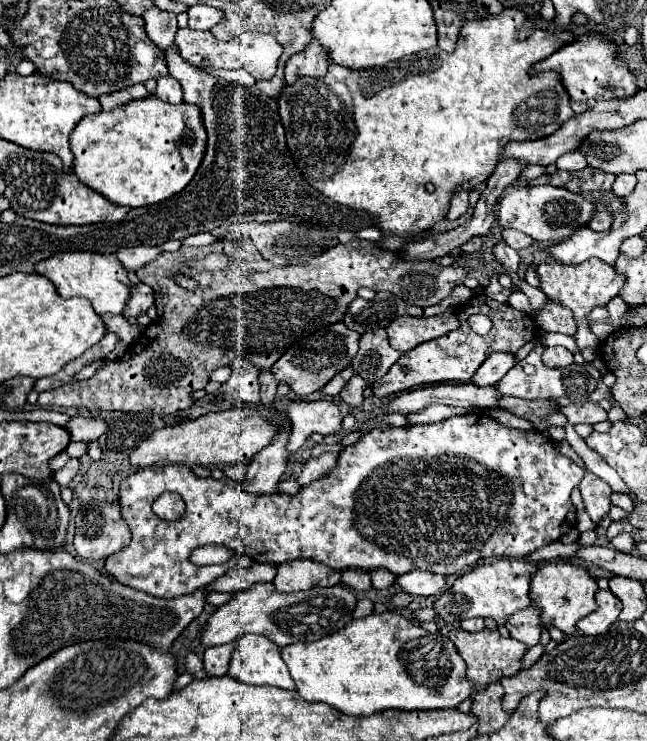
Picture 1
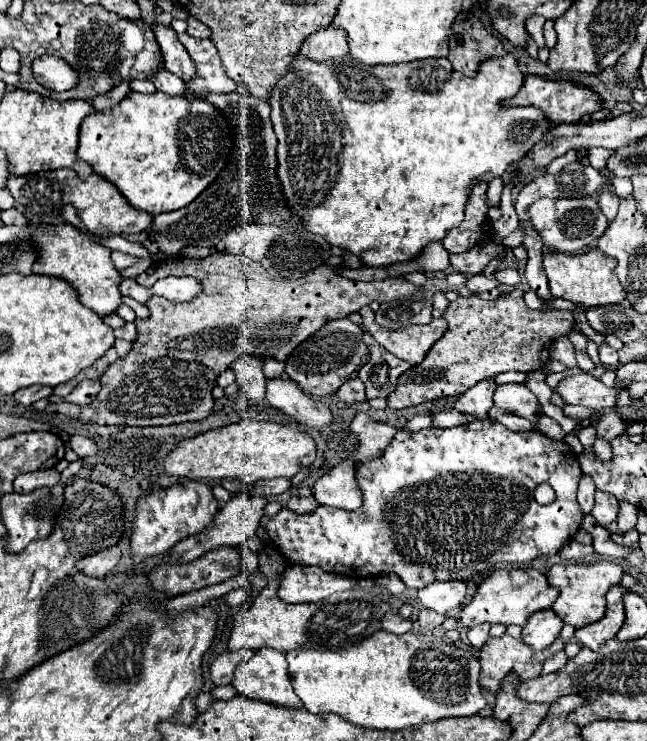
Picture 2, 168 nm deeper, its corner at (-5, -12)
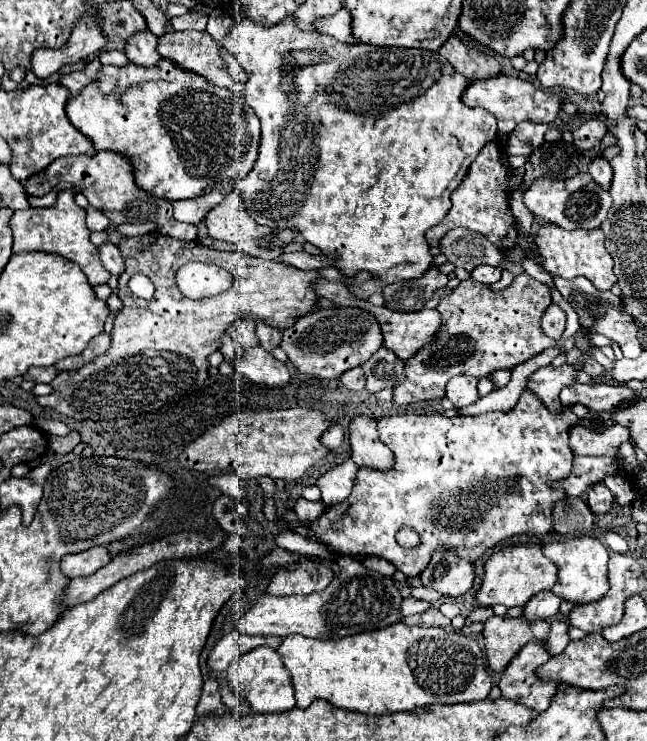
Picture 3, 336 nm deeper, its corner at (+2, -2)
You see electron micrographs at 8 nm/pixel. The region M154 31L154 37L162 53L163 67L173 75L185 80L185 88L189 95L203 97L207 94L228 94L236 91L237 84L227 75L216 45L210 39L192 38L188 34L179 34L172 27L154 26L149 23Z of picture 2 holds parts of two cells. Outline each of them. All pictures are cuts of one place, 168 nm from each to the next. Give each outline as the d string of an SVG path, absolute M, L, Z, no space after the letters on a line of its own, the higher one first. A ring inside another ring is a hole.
M149 23L149 26L152 27L158 47L160 47L163 67L186 82L194 78L196 65L184 45L180 43L175 30L172 27L154 26L153 23Z
M179 34L178 39L196 65L196 73L185 83L189 95L203 97L207 94L228 94L236 91L237 84L227 75L216 45L210 39L192 38Z

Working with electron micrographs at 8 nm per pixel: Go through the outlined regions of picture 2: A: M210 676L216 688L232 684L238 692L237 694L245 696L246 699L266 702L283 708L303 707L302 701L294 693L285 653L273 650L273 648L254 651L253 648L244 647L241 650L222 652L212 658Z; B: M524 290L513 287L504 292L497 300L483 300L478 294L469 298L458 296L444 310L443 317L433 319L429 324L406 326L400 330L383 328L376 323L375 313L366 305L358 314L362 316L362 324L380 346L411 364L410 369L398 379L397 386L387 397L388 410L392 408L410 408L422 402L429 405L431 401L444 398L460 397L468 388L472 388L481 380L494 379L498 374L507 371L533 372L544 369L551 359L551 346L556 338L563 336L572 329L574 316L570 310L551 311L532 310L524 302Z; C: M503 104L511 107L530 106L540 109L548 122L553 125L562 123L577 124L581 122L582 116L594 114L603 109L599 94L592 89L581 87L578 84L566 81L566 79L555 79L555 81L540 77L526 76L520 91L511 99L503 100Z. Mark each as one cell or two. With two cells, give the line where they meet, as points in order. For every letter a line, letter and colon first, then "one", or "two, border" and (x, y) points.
A: two, border (255, 651), (235, 670), (232, 683)
B: two, border (443, 316), (447, 324), (443, 334), (427, 350), (423, 358), (416, 365), (411, 366)
C: one

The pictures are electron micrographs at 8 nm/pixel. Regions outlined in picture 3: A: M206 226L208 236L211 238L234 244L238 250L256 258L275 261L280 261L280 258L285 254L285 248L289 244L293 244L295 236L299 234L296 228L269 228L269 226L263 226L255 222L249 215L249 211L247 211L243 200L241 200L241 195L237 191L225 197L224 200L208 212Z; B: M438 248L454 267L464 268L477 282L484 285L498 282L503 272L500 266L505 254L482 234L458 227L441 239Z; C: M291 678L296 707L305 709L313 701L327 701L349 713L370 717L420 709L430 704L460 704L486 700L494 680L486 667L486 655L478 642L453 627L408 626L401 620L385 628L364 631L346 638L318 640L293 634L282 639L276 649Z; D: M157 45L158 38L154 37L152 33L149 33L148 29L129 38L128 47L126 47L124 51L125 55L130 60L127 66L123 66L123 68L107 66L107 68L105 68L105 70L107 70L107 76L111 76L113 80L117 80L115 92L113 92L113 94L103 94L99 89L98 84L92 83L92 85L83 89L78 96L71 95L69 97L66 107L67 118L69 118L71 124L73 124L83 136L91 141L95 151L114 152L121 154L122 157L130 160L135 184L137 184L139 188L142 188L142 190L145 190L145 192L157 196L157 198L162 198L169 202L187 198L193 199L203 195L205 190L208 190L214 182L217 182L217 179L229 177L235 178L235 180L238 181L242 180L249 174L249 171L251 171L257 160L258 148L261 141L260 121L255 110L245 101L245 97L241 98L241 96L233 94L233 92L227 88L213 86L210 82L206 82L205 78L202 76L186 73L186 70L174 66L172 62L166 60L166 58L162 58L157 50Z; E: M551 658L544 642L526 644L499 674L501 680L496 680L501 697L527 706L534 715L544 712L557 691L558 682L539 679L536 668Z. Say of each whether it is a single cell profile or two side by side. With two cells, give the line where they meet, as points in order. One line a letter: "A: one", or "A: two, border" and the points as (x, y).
A: one
B: two, border (499, 265), (480, 263), (469, 272)
C: one
D: two, border (162, 58), (150, 68), (143, 68), (130, 61)
E: one

